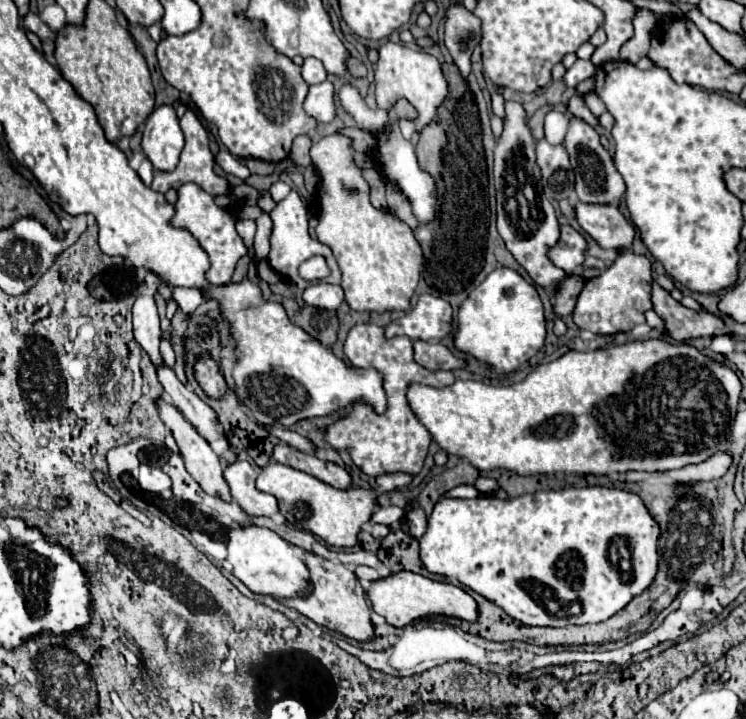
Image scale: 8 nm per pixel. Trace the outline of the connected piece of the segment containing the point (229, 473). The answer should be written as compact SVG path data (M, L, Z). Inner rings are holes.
M233 462L231 466L225 466L223 478L231 488L231 498L249 516L273 516L275 512L279 512L275 496L259 492L255 488L257 472L249 462Z

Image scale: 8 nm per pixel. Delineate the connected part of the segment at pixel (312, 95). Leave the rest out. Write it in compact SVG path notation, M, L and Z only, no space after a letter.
M329 80L309 86L309 94L305 98L305 112L313 116L317 122L333 122L337 116L337 106L333 100L333 84Z

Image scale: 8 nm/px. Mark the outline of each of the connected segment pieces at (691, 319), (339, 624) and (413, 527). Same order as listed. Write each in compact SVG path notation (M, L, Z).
M653 280L653 310L665 320L665 330L673 340L689 340L697 336L717 336L729 334L721 316L707 310L689 310L681 302L673 300L667 290L663 290Z
M305 554L305 564L311 572L313 592L311 596L303 600L287 600L287 604L295 610L299 610L303 616L313 620L319 626L325 626L327 630L339 632L349 640L355 642L369 642L375 638L373 624L371 624L371 606L367 600L367 592L361 586L355 572L345 568L339 562L329 562L317 554Z
M415 506L415 508L407 514L407 522L409 522L409 536L415 538L415 540L419 540L419 538L425 534L425 530L427 530L425 512L423 512L419 506Z

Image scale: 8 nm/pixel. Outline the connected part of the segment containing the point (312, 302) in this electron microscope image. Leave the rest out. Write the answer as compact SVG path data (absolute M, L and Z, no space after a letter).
M325 282L311 284L303 292L303 302L307 306L315 306L315 308L323 308L323 310L337 310L339 304L343 302L343 288L325 284Z

